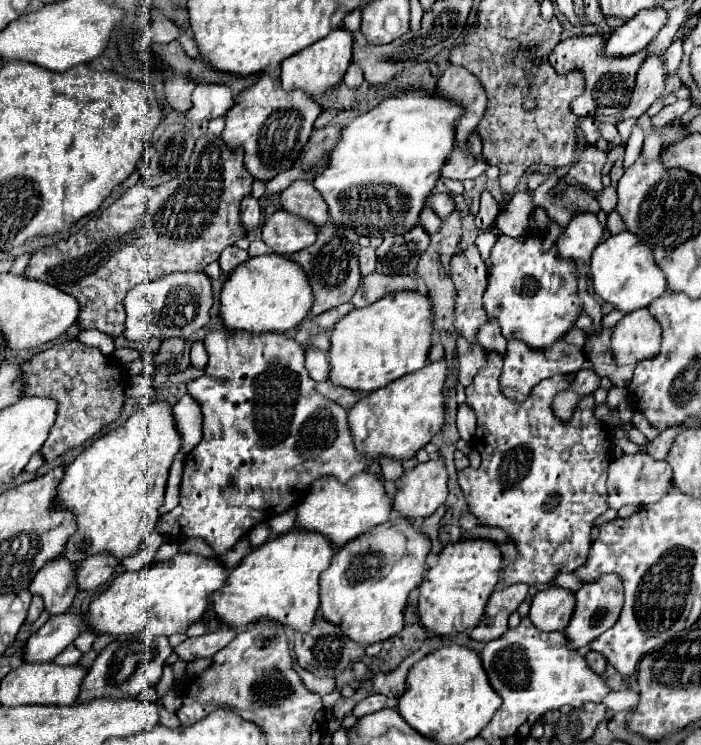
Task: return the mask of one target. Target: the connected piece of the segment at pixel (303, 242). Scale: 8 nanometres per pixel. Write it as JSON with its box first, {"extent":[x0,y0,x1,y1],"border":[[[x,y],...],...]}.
{"extent":[263,212,317,256],"border":[[[275,212],[263,226],[263,242],[273,248],[275,254],[289,256],[311,246],[317,238],[317,228],[303,218],[295,218],[289,212]]]}

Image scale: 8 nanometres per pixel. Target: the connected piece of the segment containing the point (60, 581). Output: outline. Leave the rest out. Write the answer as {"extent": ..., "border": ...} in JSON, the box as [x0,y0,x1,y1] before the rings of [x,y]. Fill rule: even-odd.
{"extent":[29,556,77,616],"border":[[[59,556],[55,564],[41,568],[35,580],[31,582],[29,592],[43,598],[45,610],[49,612],[49,616],[63,614],[73,604],[73,598],[77,594],[75,568],[77,564],[67,564],[67,560]]]}

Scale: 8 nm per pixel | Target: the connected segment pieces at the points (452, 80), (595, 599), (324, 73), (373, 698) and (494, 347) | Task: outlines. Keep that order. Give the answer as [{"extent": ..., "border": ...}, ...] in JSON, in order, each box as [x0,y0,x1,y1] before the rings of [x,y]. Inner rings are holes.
[{"extent":[437,66,487,154],"border":[[[449,66],[441,74],[441,78],[437,82],[437,94],[441,98],[455,100],[457,104],[463,106],[463,116],[455,122],[455,142],[467,154],[465,142],[467,142],[471,130],[481,120],[481,116],[485,112],[485,106],[487,106],[487,98],[485,98],[483,86],[465,68]]]},{"extent":[563,574,623,650],"border":[[[615,574],[603,576],[603,580],[595,584],[583,584],[577,594],[579,594],[579,600],[575,604],[573,618],[569,626],[563,630],[563,636],[567,638],[567,646],[573,650],[587,646],[595,636],[599,636],[601,632],[605,632],[607,628],[615,624],[615,620],[619,618],[621,606],[623,606],[623,582]]]},{"extent":[281,28,353,96],"border":[[[337,28],[317,42],[319,44],[311,44],[311,48],[303,48],[295,56],[289,56],[287,60],[283,60],[283,64],[281,64],[281,86],[285,92],[299,88],[309,96],[319,96],[343,80],[343,74],[345,74],[347,66],[351,64],[353,32],[347,32],[345,28]]]},{"extent":[353,694,387,718],"border":[[[371,694],[371,696],[363,698],[361,702],[357,702],[353,706],[353,716],[361,718],[365,714],[373,714],[377,710],[383,710],[385,708],[385,700],[387,700],[387,696],[383,696],[383,694]]]},{"extent":[477,320,507,356],"border":[[[495,320],[483,324],[479,328],[479,334],[477,334],[477,342],[479,346],[485,350],[485,352],[497,352],[501,356],[505,356],[505,350],[507,350],[507,340],[503,338],[501,330],[499,330],[499,324]]]}]

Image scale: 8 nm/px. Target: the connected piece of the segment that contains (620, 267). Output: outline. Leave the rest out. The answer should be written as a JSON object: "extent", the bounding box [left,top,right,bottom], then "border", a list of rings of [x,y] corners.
{"extent":[591,230,667,314],"border":[[[627,230],[609,236],[609,240],[601,242],[591,254],[591,284],[595,296],[599,296],[603,302],[611,304],[615,310],[623,314],[647,308],[655,298],[659,298],[667,290],[665,282],[667,280],[663,272],[655,268],[651,250]]]}

